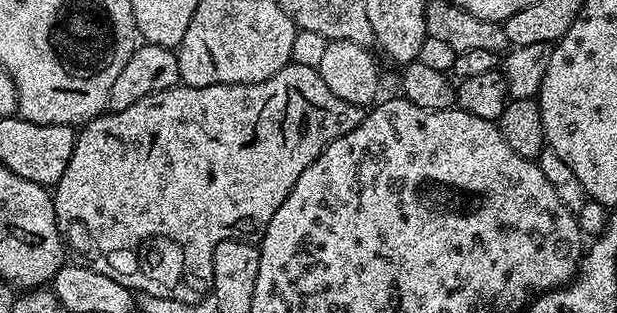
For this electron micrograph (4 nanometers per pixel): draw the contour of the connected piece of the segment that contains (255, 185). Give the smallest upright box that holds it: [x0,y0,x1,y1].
[53,64,365,294]

